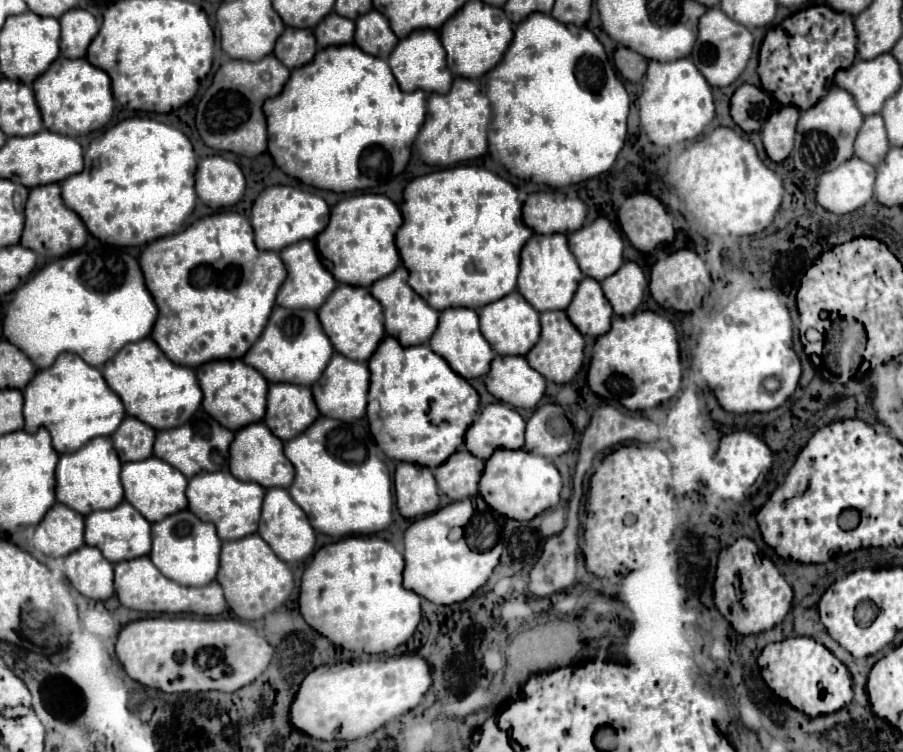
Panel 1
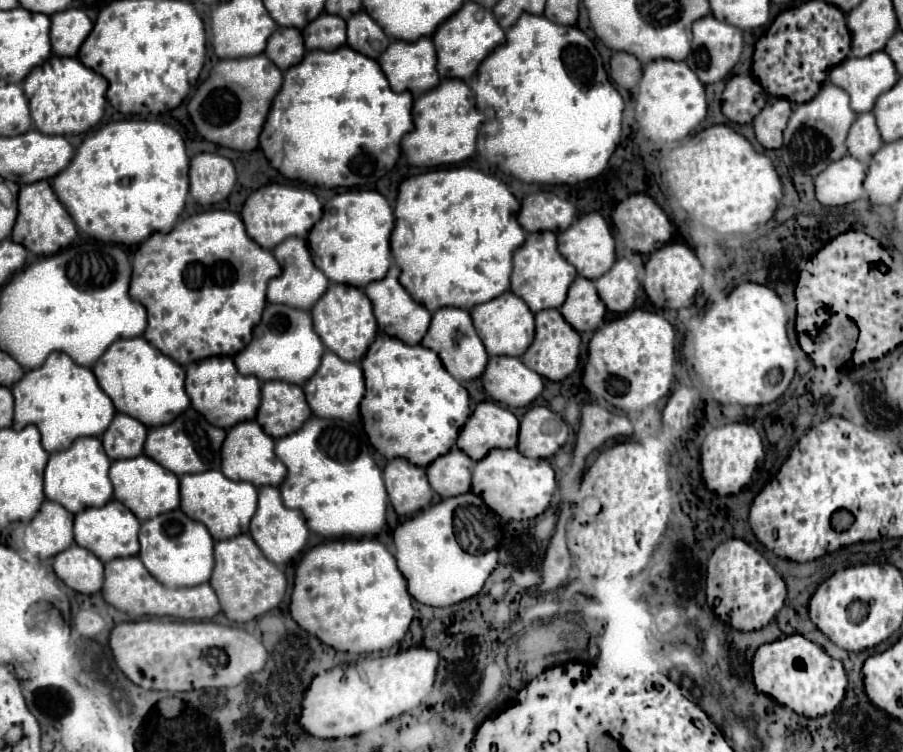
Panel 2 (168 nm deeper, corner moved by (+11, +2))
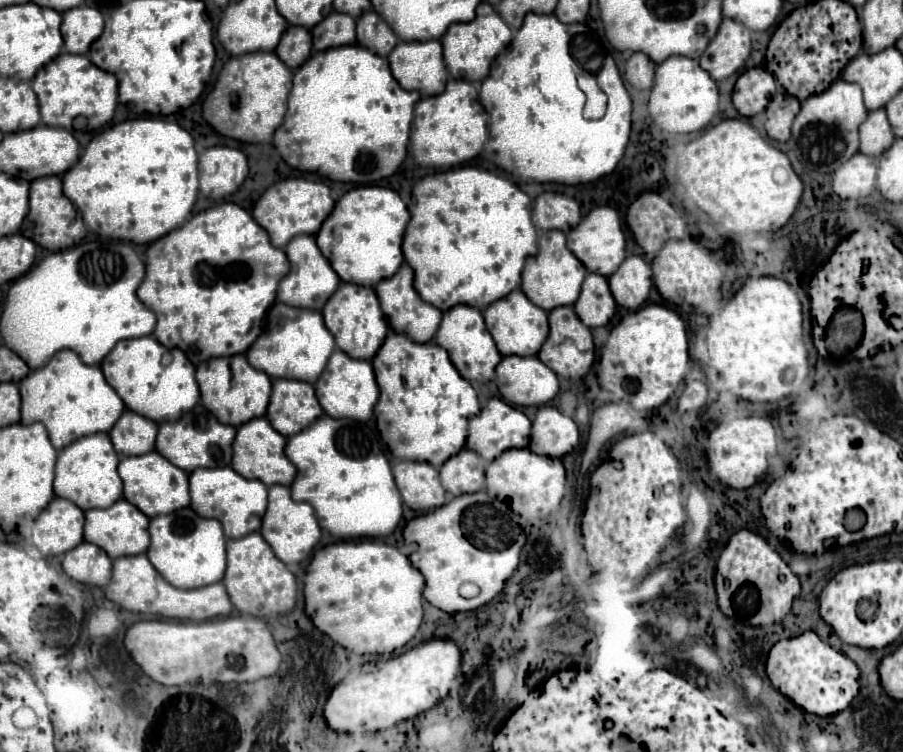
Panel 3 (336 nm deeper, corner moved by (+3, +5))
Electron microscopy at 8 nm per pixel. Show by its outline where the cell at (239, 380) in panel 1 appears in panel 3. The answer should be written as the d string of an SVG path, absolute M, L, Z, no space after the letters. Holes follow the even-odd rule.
M231 355L231 357L217 357L201 363L197 367L197 385L201 391L201 403L217 415L221 423L239 427L241 423L265 417L269 405L269 391L271 379L263 371L249 367L245 355Z

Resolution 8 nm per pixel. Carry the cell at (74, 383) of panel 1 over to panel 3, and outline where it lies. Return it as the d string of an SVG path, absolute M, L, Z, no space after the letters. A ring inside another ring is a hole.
M59 351L45 367L31 371L21 383L21 423L43 423L55 449L63 449L83 435L107 433L125 411L121 397L107 385L103 373L95 365L85 365L71 351Z

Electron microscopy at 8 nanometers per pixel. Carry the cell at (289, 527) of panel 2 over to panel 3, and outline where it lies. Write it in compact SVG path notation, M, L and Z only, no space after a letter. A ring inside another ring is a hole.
M273 485L269 487L269 505L263 517L261 535L283 563L301 563L307 557L311 557L317 541L321 539L321 529L315 519L313 507L309 507L309 503L297 503L291 499L289 487Z

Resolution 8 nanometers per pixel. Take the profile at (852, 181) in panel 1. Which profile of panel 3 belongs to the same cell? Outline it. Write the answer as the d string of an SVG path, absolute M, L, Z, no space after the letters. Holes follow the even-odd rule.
M853 155L849 163L843 163L833 177L833 193L841 199L867 197L875 185L877 165L867 155Z

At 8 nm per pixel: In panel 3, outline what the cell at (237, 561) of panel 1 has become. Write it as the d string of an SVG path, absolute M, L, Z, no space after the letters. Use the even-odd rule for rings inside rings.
M257 531L241 539L227 539L227 571L223 577L223 585L233 607L243 615L269 617L275 613L287 613L295 607L295 575L273 555L271 547Z

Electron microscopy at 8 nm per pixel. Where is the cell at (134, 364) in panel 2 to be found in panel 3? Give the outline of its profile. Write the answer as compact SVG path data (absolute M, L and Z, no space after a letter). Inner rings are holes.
M153 335L125 339L101 361L101 371L107 383L121 395L129 411L135 411L155 423L177 421L185 411L191 411L199 401L195 367L181 349L167 349Z

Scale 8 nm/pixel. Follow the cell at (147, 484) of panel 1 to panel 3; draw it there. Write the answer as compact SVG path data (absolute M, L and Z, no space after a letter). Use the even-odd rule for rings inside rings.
M157 451L137 457L123 457L119 463L119 477L123 479L125 499L139 507L147 517L167 515L169 511L179 511L189 505L189 475L179 467L173 467L173 463Z

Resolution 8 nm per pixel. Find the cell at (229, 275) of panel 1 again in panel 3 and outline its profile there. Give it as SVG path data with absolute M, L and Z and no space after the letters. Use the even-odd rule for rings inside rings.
M221 203L191 217L179 229L163 235L147 249L147 275L137 289L139 299L157 315L153 337L165 347L185 351L193 365L221 355L245 353L263 333L263 319L275 303L277 283L289 271L285 251L271 245L267 231L255 223L251 213L235 203Z

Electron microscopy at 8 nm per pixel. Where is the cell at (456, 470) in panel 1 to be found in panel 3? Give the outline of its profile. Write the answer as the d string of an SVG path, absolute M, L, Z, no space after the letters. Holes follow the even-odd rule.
M463 447L453 459L447 459L441 469L441 485L445 487L447 493L451 495L463 495L463 493L473 493L483 489L485 481L485 461L475 453Z

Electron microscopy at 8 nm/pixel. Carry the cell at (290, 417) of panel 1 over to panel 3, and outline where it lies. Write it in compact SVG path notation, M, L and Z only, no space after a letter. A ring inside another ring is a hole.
M295 379L273 381L273 393L265 417L281 435L291 437L321 415L323 411L311 383Z

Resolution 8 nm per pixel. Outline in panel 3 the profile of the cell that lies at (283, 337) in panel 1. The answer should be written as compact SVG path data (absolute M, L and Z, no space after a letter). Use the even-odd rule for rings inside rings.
M275 303L271 307L271 315L277 319L275 327L265 331L253 347L247 351L249 365L265 371L273 379L301 379L307 383L315 383L329 361L329 355L335 351L333 335L325 327L319 311L305 311L297 307L289 307L285 303Z

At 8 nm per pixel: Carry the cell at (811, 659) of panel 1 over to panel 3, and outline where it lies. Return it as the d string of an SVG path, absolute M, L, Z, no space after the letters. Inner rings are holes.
M813 631L775 643L769 651L765 673L773 687L783 693L791 703L813 715L835 715L843 711L859 691L857 665L821 641Z

